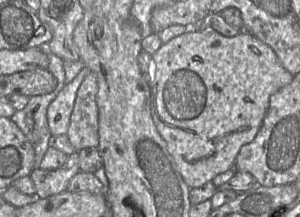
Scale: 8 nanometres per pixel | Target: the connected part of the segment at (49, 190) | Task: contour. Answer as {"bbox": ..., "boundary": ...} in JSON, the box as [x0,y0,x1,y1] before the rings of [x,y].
{"bbox":[30,152,80,198],"boundary":[[[77,152],[68,156],[65,164],[55,170],[35,168],[30,178],[38,198],[47,198],[67,191],[71,178],[80,171],[79,155]]]}

